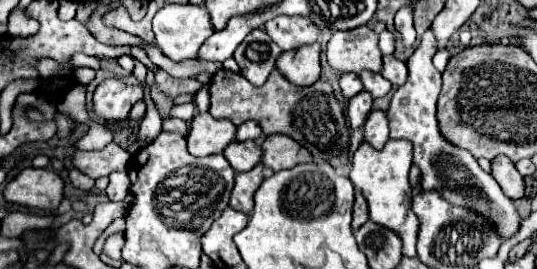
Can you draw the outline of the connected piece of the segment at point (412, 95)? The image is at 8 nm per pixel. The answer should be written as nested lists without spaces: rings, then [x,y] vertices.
[[[427,30],[423,34],[421,44],[415,48],[413,56],[407,60],[409,78],[407,82],[393,94],[393,100],[389,104],[387,116],[389,116],[389,128],[391,138],[405,138],[413,142],[415,154],[413,164],[421,170],[421,190],[437,190],[447,202],[453,202],[453,206],[467,206],[467,210],[477,210],[485,220],[493,222],[493,228],[497,234],[507,240],[519,232],[521,216],[513,204],[511,198],[507,198],[497,180],[485,172],[473,156],[467,154],[467,150],[459,150],[459,146],[453,146],[439,130],[437,126],[437,98],[441,90],[441,74],[435,70],[431,58],[437,52],[437,42],[433,34]]]

